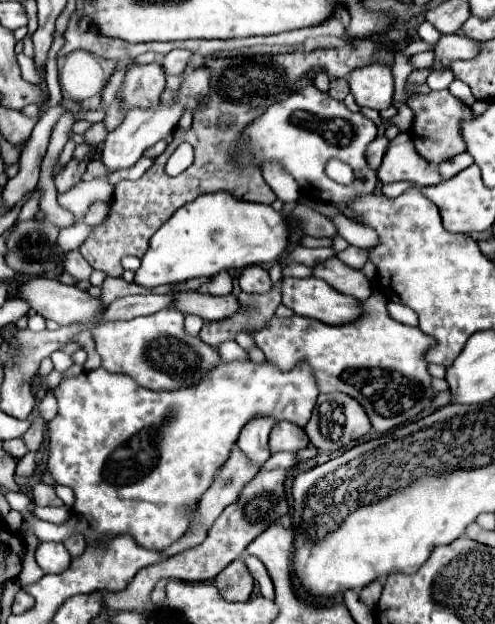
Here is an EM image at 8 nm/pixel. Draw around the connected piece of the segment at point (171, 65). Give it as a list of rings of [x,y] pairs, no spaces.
[[[173,49],[163,57],[161,65],[165,65],[167,75],[179,75],[185,71],[185,65],[191,61],[191,57],[193,57],[193,51],[189,49]]]

